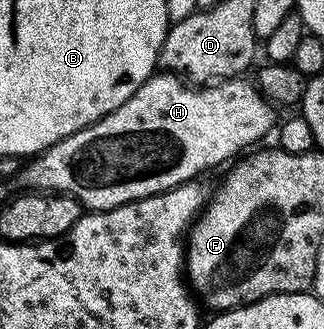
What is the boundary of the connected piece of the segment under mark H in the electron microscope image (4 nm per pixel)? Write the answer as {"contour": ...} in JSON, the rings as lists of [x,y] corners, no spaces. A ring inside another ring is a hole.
{"contour":[[[154,74],[139,86],[139,90],[135,90],[135,94],[131,94],[131,98],[127,98],[127,102],[123,102],[123,106],[32,157],[19,173],[20,187],[39,192],[60,192],[62,196],[75,198],[82,209],[106,212],[127,202],[170,192],[188,180],[196,180],[202,175],[200,172],[217,168],[224,160],[232,161],[246,150],[260,145],[260,140],[269,131],[270,135],[278,123],[279,116],[273,113],[274,105],[266,100],[252,79],[245,79],[249,78],[223,80],[208,86],[186,86],[182,77],[176,74]]]}

